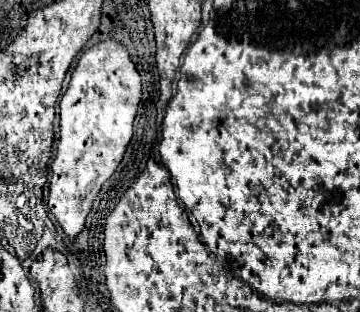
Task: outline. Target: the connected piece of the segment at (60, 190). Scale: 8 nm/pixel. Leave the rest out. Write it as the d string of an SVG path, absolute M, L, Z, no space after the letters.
M104 40L80 56L68 90L60 100L60 142L48 190L48 210L68 238L82 232L102 184L122 162L132 140L132 122L140 96L140 74L122 44Z

